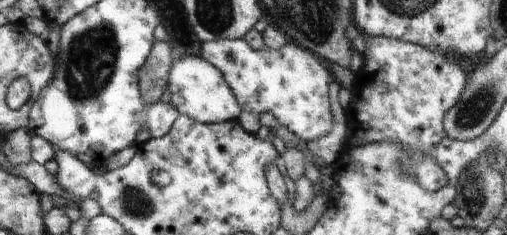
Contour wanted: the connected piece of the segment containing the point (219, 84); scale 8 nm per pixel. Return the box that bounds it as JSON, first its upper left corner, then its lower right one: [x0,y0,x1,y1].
[168,55,243,123]

